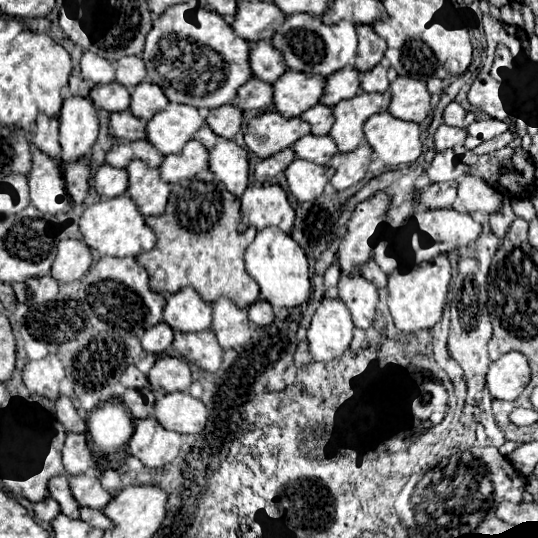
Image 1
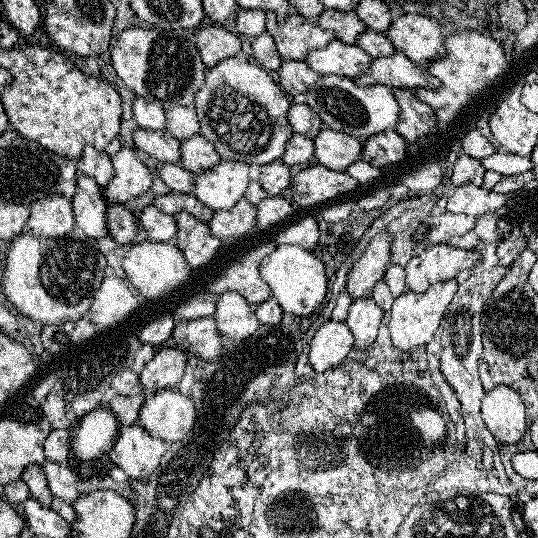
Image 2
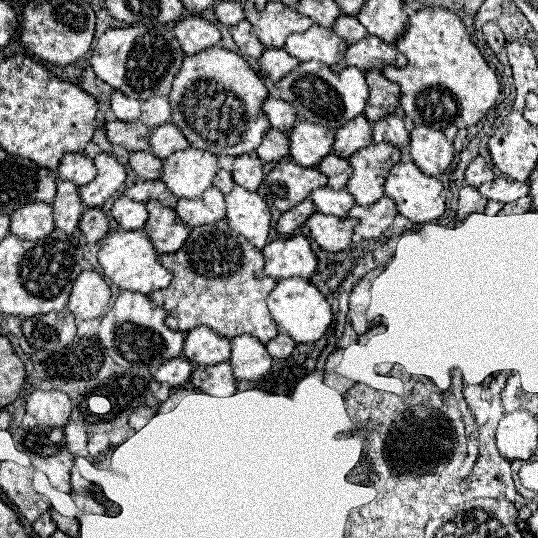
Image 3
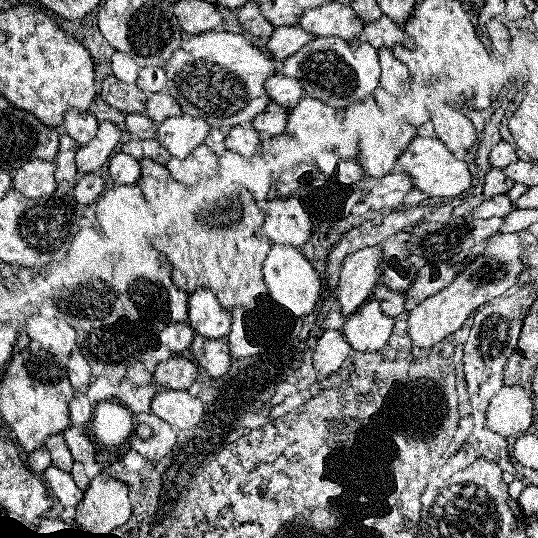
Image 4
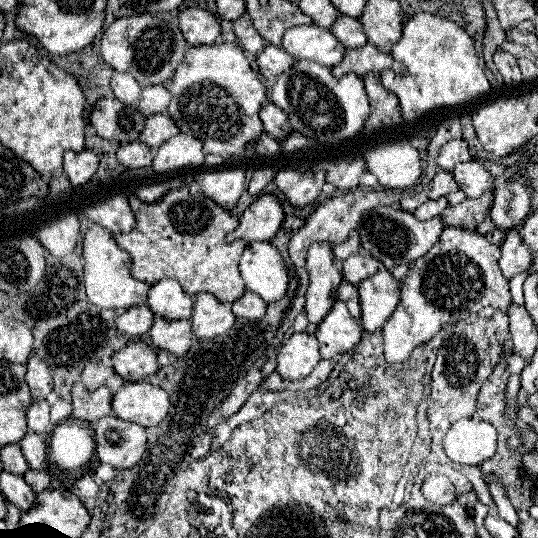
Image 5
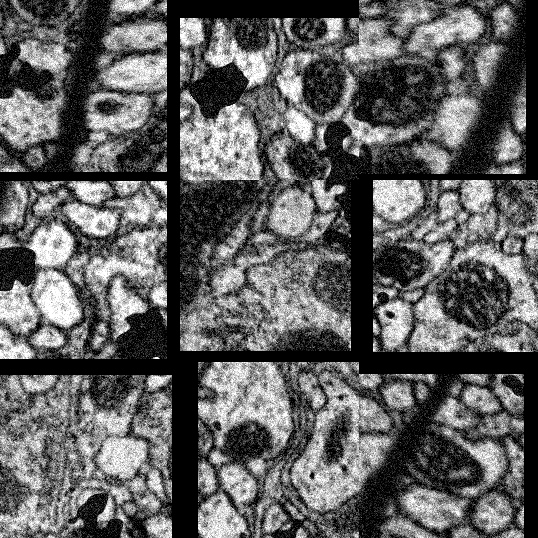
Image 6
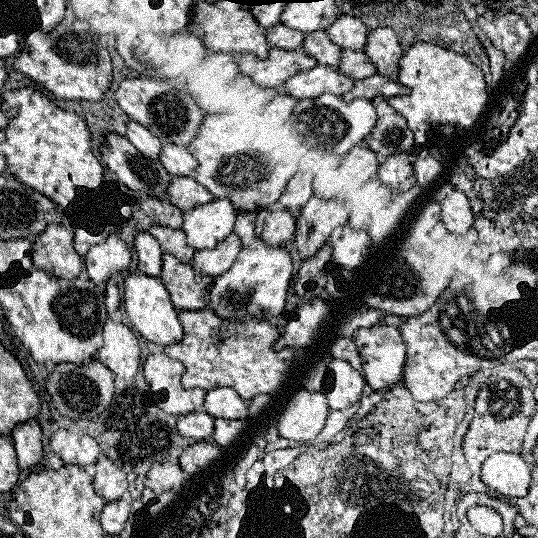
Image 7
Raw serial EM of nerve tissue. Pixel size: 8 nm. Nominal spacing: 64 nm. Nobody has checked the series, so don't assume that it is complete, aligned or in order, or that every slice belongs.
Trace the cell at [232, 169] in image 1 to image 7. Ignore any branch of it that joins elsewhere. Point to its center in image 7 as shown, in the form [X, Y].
[259, 282]

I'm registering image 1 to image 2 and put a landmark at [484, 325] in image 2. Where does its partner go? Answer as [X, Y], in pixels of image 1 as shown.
[492, 302]

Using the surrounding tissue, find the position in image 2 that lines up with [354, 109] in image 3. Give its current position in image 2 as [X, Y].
[380, 122]

